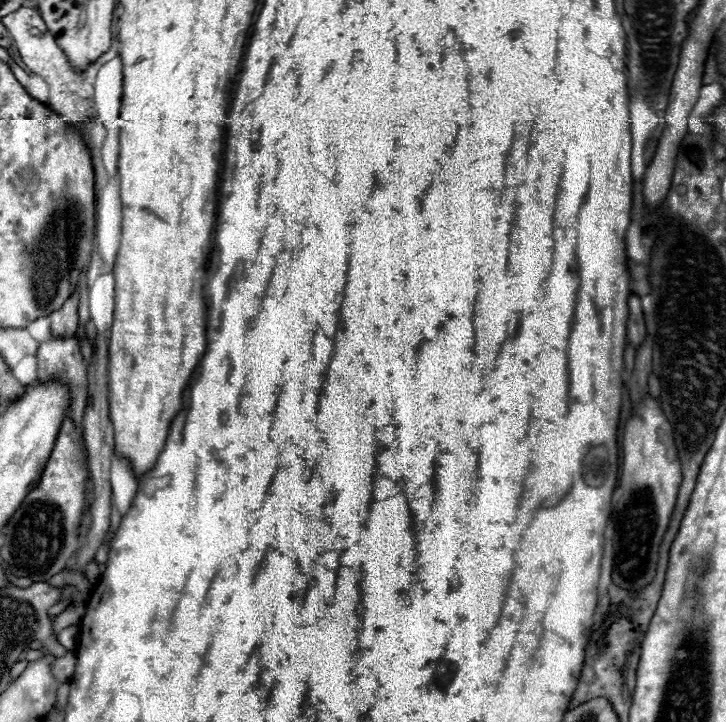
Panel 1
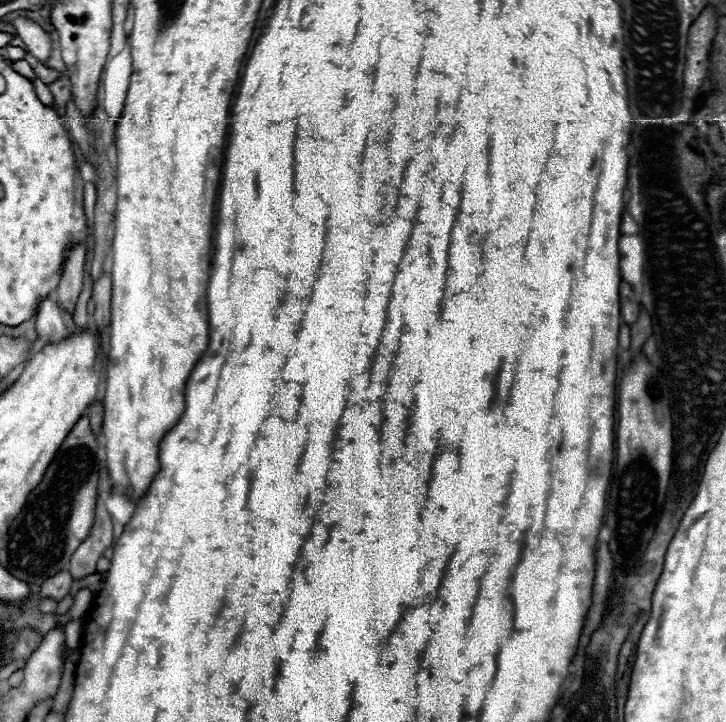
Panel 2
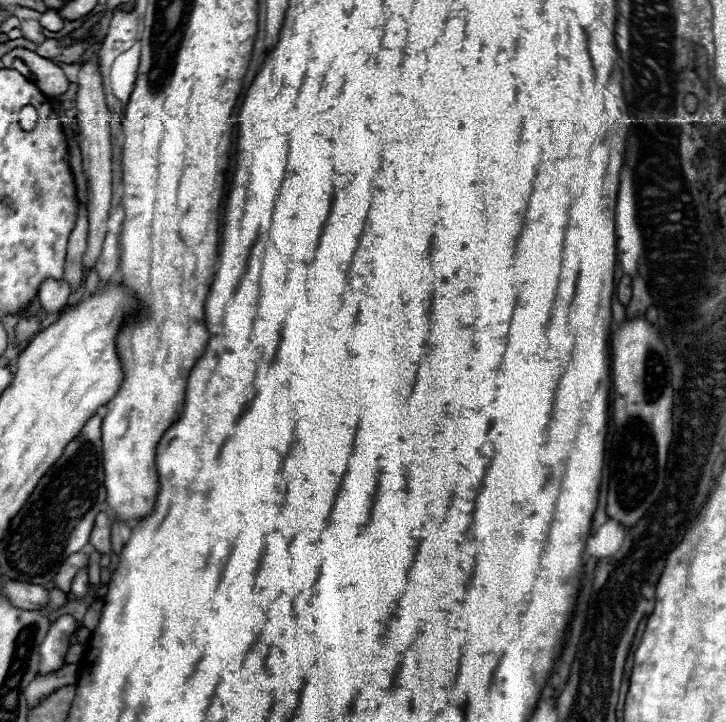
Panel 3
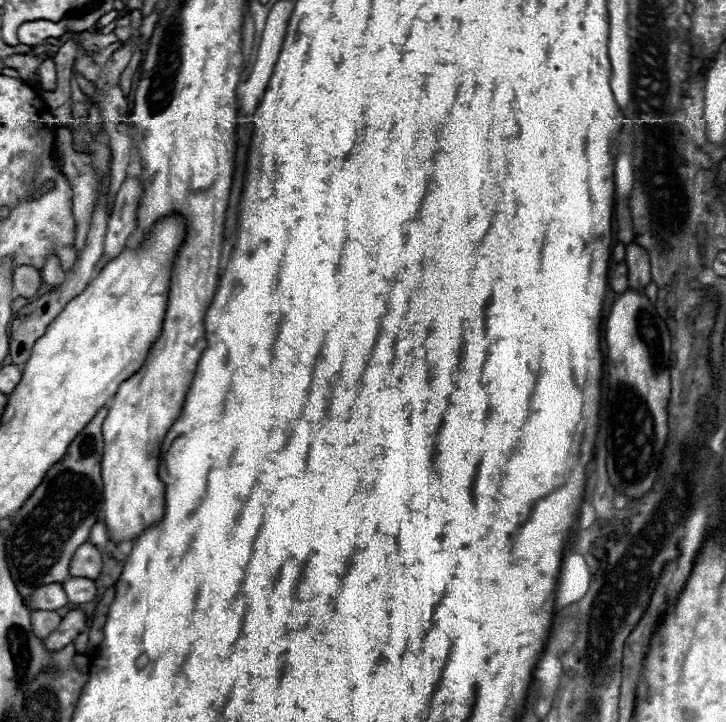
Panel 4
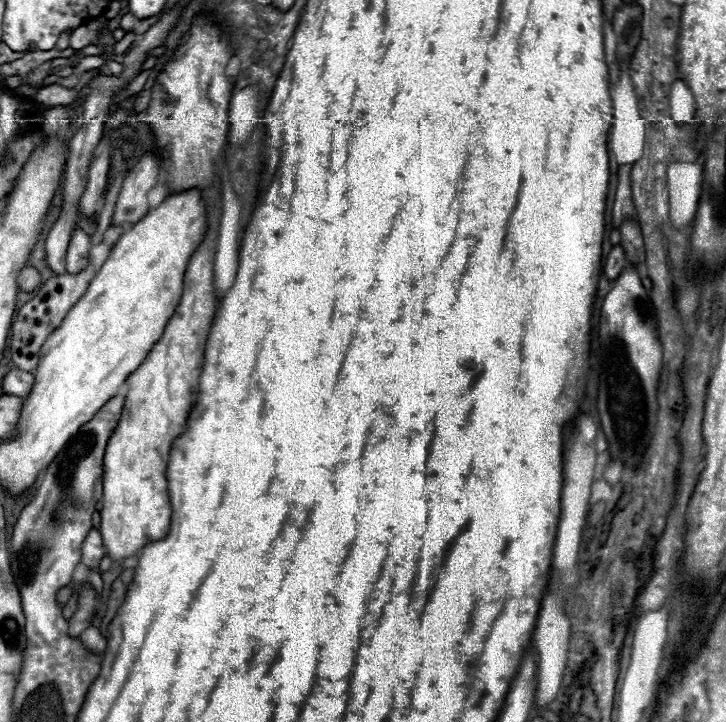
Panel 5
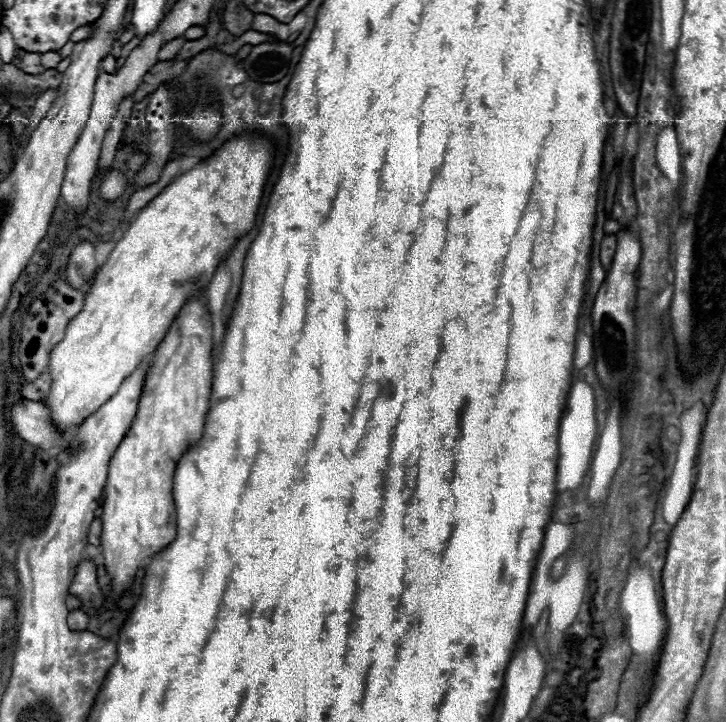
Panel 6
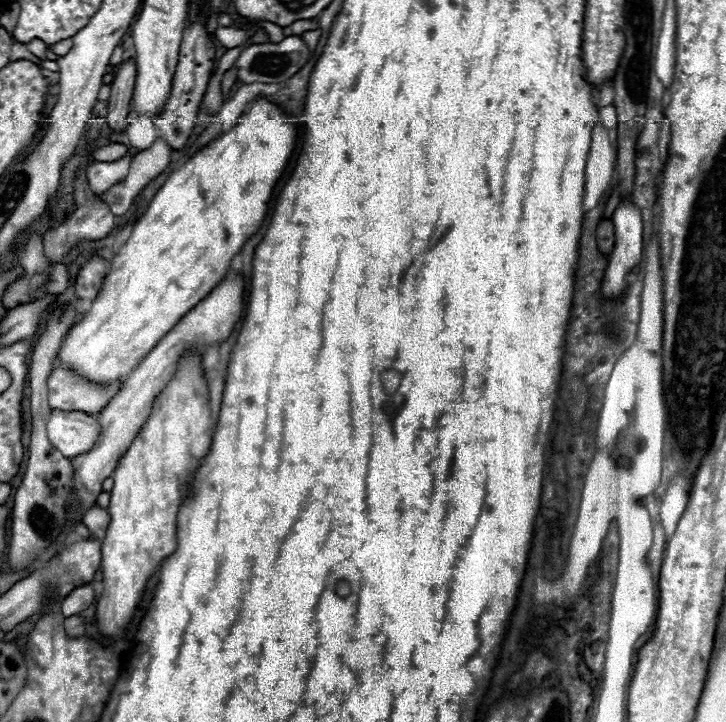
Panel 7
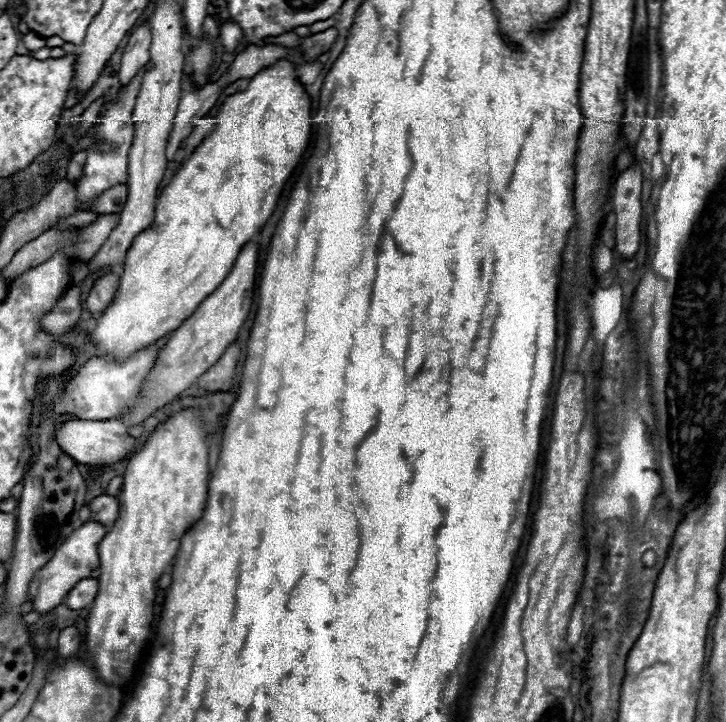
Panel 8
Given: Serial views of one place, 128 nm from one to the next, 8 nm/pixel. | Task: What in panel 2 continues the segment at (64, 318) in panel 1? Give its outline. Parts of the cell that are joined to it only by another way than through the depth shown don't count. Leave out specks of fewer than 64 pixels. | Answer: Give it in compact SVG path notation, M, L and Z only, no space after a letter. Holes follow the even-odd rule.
M78 242L70 248L68 258L64 262L62 280L54 292L56 300L60 300L60 306L66 308L68 312L74 312L78 296L84 286L84 254L86 254L84 242Z

